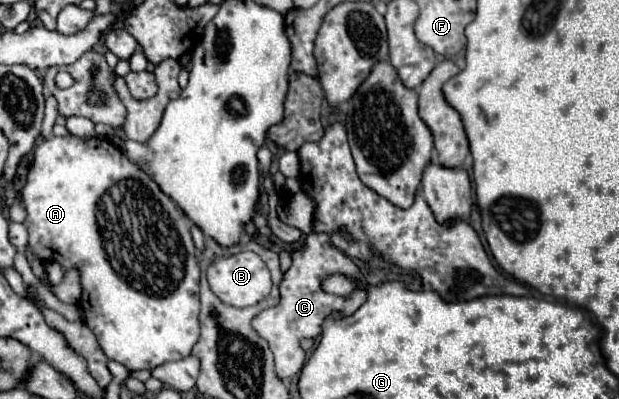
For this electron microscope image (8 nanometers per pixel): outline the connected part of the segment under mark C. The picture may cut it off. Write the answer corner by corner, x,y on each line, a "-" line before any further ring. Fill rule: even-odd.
310,232
306,236
304,246
300,250
292,252
292,266
284,274
284,280
280,284
280,294
282,294
280,304
274,306
274,308
268,308
264,312
260,312
258,318
254,320
254,330
264,340
268,340
270,350
274,352
276,372
278,372
278,376
282,380
288,378
288,376
296,376
302,370
302,366
304,366
306,354
300,348
300,340
302,338
318,338
320,332
322,332
322,320
330,312
338,310
342,314
352,314
354,310
358,310
358,306
366,298
362,290
354,290
354,294
348,296
348,298
340,298
340,296
322,292
322,288
320,288
322,278
326,274
334,274
334,272
340,272
340,274
346,274
346,276
350,276
350,278
354,278
358,282
364,282
358,266
348,256
344,256
340,250
336,250
330,244
330,240
328,240
326,234

